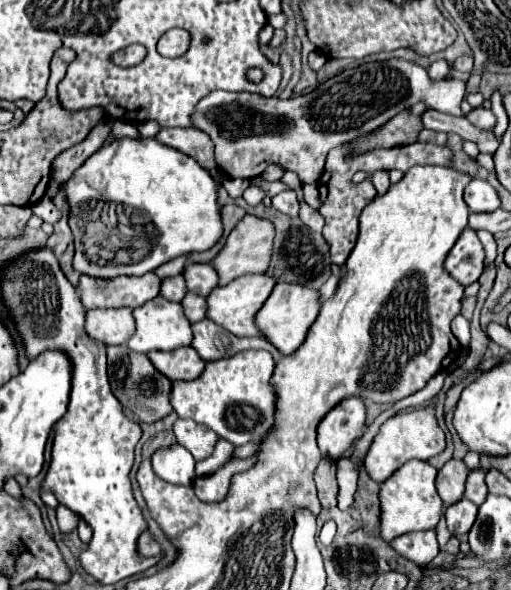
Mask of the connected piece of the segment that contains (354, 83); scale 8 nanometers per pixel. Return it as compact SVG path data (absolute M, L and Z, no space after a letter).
M391 58L345 70L319 84L307 96L291 96L287 100L277 96L265 98L251 92L215 90L201 98L201 104L197 104L191 114L191 122L211 136L217 166L231 178L255 178L269 164L279 164L295 172L303 184L317 184L331 148L377 130L417 102L425 102L427 108L451 116L463 117L460 108L463 96L463 80L431 80L425 68L403 58Z

